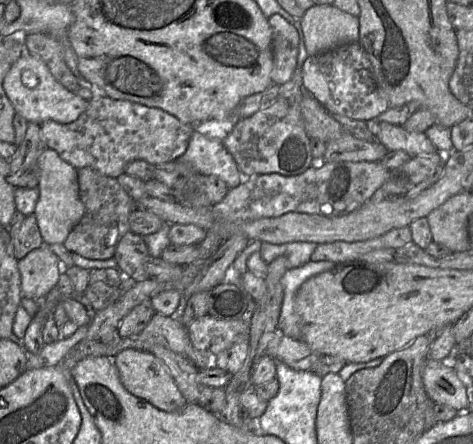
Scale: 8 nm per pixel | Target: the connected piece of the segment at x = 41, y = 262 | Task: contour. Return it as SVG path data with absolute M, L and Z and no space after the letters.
M42 245L17 261L25 298L41 302L57 285L64 265L49 246Z

